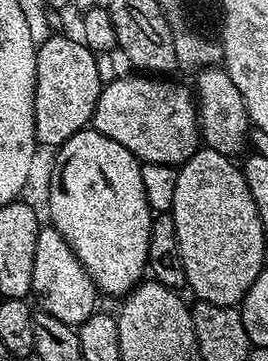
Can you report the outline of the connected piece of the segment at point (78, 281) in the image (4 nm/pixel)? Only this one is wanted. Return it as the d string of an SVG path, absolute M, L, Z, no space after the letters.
M44 226L39 229L36 251L34 253L35 261L32 266L32 286L31 293L33 299L36 298L37 307L52 317L57 318L66 325L72 325L75 328L84 323L96 310L96 298L98 291L91 282L90 275L83 268L83 264L76 258L75 252L70 248L70 244L63 238L53 226Z

